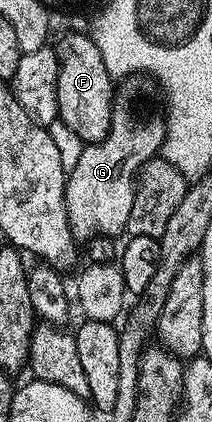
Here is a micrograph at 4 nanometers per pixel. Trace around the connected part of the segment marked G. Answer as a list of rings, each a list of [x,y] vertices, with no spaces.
[[[124,75],[114,84],[112,121],[108,133],[98,143],[85,144],[78,164],[66,176],[66,212],[71,228],[79,240],[85,241],[95,233],[111,237],[121,236],[128,225],[128,212],[132,209],[134,184],[138,170],[161,152],[166,136],[166,109],[160,98],[157,79],[151,75]]]

